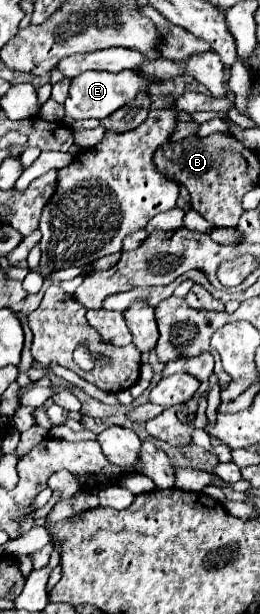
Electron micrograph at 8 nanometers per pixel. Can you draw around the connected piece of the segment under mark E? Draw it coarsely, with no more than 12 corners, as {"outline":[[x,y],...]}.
{"outline":[[85,71],[65,115],[103,119],[157,85],[139,71]]}

